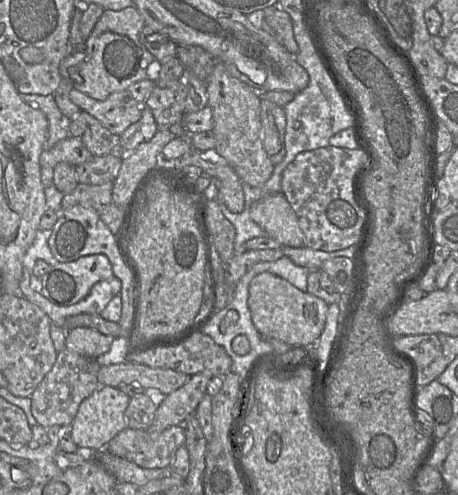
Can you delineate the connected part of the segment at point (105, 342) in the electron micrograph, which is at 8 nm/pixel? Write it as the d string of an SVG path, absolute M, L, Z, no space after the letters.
M77 327L66 331L66 348L86 357L96 358L109 351L116 337L107 336L98 330Z

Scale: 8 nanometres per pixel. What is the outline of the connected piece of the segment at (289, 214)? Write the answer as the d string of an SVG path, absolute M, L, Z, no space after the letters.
M282 192L271 193L254 202L250 218L282 246L306 247L297 215Z

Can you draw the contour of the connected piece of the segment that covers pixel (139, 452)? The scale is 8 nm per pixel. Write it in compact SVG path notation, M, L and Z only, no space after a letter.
M183 425L171 426L160 434L126 427L108 442L104 450L142 468L163 469L170 467L177 449L185 441Z

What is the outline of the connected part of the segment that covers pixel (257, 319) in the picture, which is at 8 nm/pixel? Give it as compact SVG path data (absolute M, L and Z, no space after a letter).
M262 272L250 282L248 307L252 322L263 338L278 339L293 346L311 347L324 329L329 305L270 272Z

